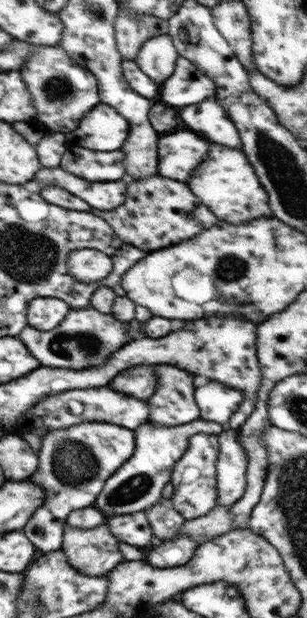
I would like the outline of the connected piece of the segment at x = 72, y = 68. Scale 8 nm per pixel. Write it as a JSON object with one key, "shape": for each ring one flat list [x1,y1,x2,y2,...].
{"shape":[[36,45,28,55,26,65,19,70,30,91,38,118,34,122,43,123,47,132,72,133,84,116,101,102,97,80,92,71,78,65,60,45]]}

